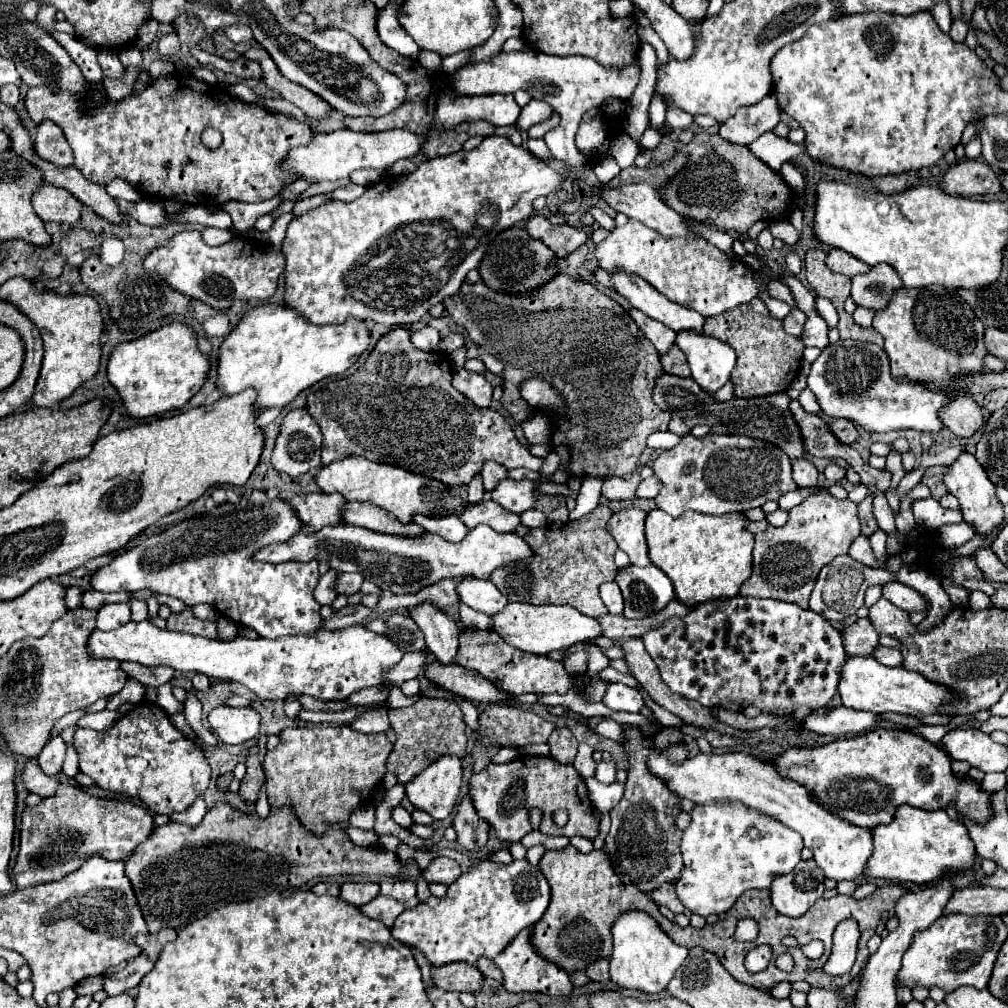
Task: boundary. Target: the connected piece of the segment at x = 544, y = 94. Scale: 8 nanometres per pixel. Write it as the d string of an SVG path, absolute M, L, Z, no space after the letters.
M519 50L519 52L501 52L495 58L489 58L485 62L473 64L473 66L463 66L459 68L453 76L451 82L459 94L513 94L515 90L523 88L527 90L535 100L547 102L559 116L561 122L557 128L549 130L543 140L547 142L549 150L557 160L561 160L567 166L567 176L571 178L571 188L573 194L581 194L579 182L587 178L591 172L591 164L579 154L575 148L575 132L579 126L581 116L585 110L593 106L601 106L605 98L617 96L617 98L627 101L633 94L640 78L640 67L636 61L633 65L619 70L617 68L603 68L599 66L593 58L585 56L547 56L535 50Z

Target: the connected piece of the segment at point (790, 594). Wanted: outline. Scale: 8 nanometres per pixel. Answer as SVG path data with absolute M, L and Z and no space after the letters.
M829 492L813 494L807 500L803 500L799 506L789 510L789 520L781 528L769 526L765 532L755 534L755 548L753 548L753 574L751 578L741 586L741 596L753 596L753 598L775 598L793 602L801 608L807 608L809 594L815 586L815 578L819 570L831 562L839 554L847 554L851 542L859 536L859 518L857 518L857 506L851 500L837 500Z

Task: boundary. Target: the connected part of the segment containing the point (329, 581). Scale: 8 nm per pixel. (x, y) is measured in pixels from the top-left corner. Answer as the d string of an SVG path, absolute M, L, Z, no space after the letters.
M327 570L327 572L319 578L319 584L317 584L313 596L315 596L315 600L317 600L321 606L331 604L331 602L337 598L335 586L337 586L337 578L339 578L341 574L343 574L343 572L339 572L339 570Z

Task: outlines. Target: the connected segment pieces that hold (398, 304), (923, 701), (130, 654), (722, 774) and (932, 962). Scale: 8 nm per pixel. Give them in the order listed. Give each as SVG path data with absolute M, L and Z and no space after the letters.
M487 136L483 138L483 142L479 144L479 148L473 150L459 150L455 154L447 154L447 156L439 156L433 160L425 160L413 174L407 176L385 176L381 182L373 184L367 188L367 194L363 194L361 198L353 200L353 202L337 202L337 200L327 200L325 204L321 204L319 208L307 210L305 214L301 214L299 218L289 222L287 228L287 236L283 242L283 258L285 258L285 268L283 268L283 276L285 276L285 306L289 306L293 312L297 312L303 320L311 322L311 324L341 324L347 322L349 318L357 318L357 320L365 320L365 322L377 322L377 324L385 324L385 326L407 326L417 322L431 306L435 306L437 302L441 302L445 296L451 296L459 290L459 286L465 280L465 274L473 268L477 268L479 258L485 254L487 242L491 238L495 238L495 234L499 230L517 226L519 222L525 224L533 214L533 200L539 196L549 196L551 192L555 192L561 186L561 174L553 168L549 168L545 162L537 160L529 150L525 150L523 146L515 146L507 136Z
M847 658L843 666L843 680L839 682L841 704L853 710L871 710L871 712L897 712L905 716L929 716L939 714L941 708L963 702L963 696L945 684L931 682L921 674L909 672L905 668L889 668L877 662L875 658Z
M127 622L111 632L95 630L89 638L89 654L95 658L117 658L119 662L131 660L145 666L171 666L179 672L201 672L209 678L221 678L229 682L239 682L247 686L253 694L267 698L267 700L287 700L293 694L309 694L319 700L345 700L351 696L351 692L359 692L363 688L371 686L383 686L385 674L395 666L403 652L387 640L383 634L375 634L363 626L349 626L343 630L323 630L323 634L313 636L287 636L287 638L235 638L231 642L221 640L209 640L201 636L171 632L171 630L159 630L151 622Z
M721 752L721 754L697 754L687 762L675 766L667 758L651 756L647 766L655 776L667 782L667 786L681 798L689 798L695 804L707 802L739 802L753 808L783 826L799 832L805 840L805 848L813 852L815 862L821 866L825 878L859 880L867 868L873 852L873 834L869 828L853 826L843 818L835 818L829 810L817 804L805 786L783 778L771 762L763 762L743 752Z
M943 914L929 928L915 932L911 946L903 954L903 964L897 978L911 986L919 984L925 988L939 986L945 992L957 986L987 988L993 962L1001 944L1007 940L1007 928L1001 916L967 916L967 914Z

